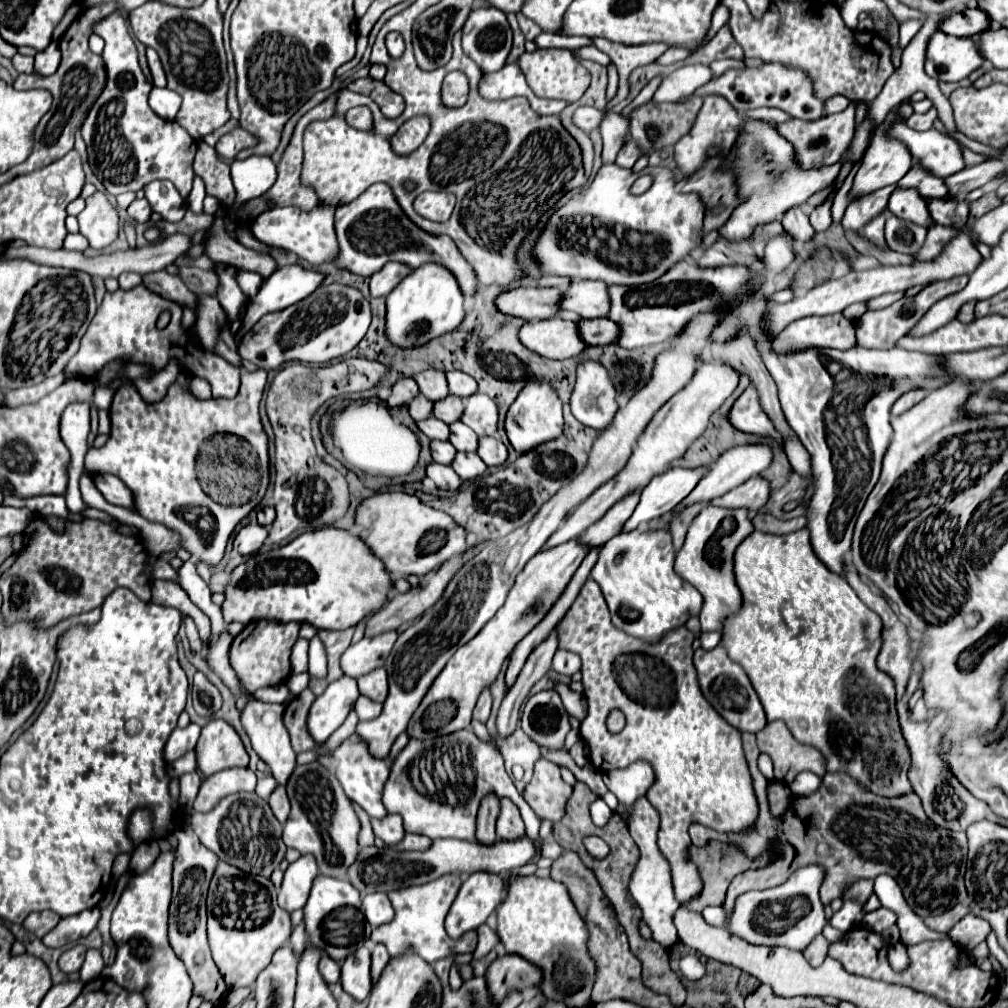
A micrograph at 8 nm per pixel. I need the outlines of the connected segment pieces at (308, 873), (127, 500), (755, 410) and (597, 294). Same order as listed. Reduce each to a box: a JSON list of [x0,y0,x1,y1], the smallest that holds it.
[[278,854,318,914],[92,474,134,508],[728,384,784,446],[560,280,610,318]]

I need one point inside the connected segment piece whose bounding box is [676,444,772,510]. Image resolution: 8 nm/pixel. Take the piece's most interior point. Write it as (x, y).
(737, 465)

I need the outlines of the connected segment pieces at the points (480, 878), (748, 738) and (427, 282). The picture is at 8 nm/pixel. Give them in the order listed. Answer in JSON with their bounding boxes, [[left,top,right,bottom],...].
[[446,872,504,938],[690,734,966,918],[386,262,464,346]]

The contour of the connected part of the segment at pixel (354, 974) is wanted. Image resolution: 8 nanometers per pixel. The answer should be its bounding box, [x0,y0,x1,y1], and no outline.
[340,946,372,1000]

